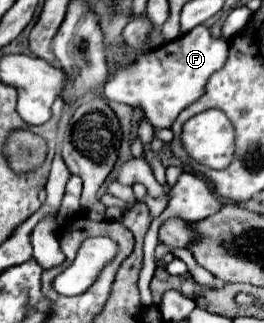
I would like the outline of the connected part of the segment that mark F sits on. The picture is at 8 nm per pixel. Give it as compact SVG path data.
M198 26L172 42L140 54L130 66L118 70L114 78L106 82L106 98L140 108L146 122L156 130L170 128L178 114L206 92L208 78L224 66L226 58L228 42L212 38L206 26Z

